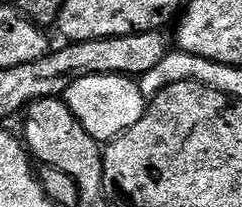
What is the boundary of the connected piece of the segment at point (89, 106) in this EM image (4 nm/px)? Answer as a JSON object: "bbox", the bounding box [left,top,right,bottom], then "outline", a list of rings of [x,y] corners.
{"bbox":[63,75,147,143],"outline":[[[91,75],[87,79],[79,79],[71,83],[63,100],[71,115],[79,119],[83,131],[87,131],[87,135],[98,143],[108,143],[123,135],[123,131],[133,127],[143,117],[147,104],[140,84],[132,77],[119,75]]]}

